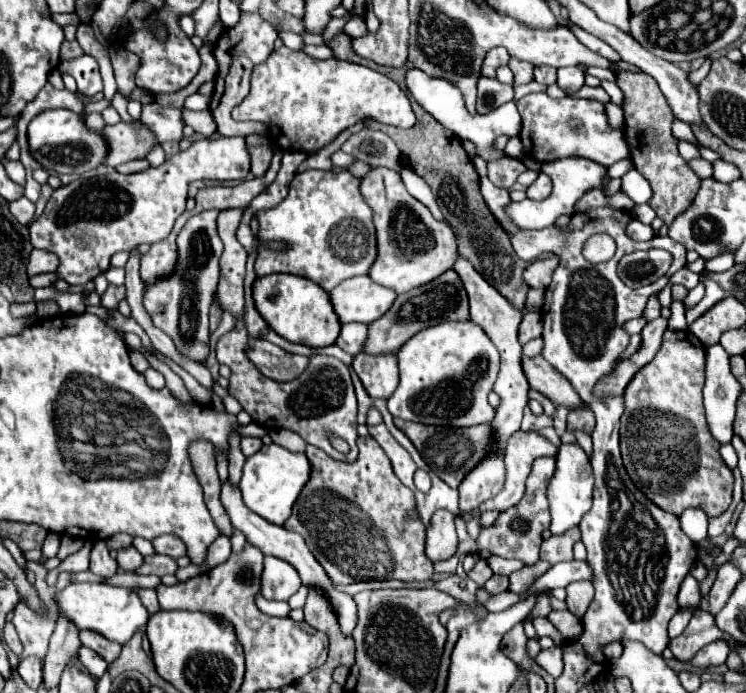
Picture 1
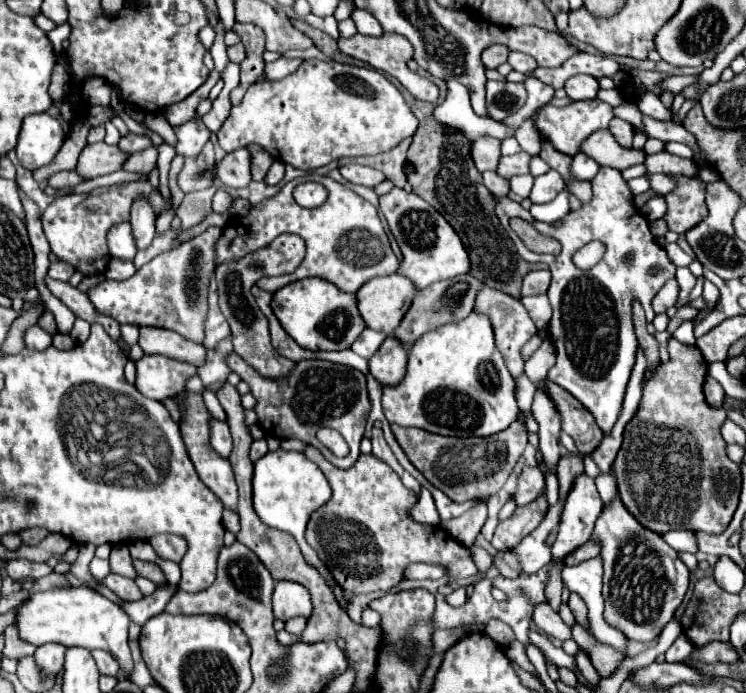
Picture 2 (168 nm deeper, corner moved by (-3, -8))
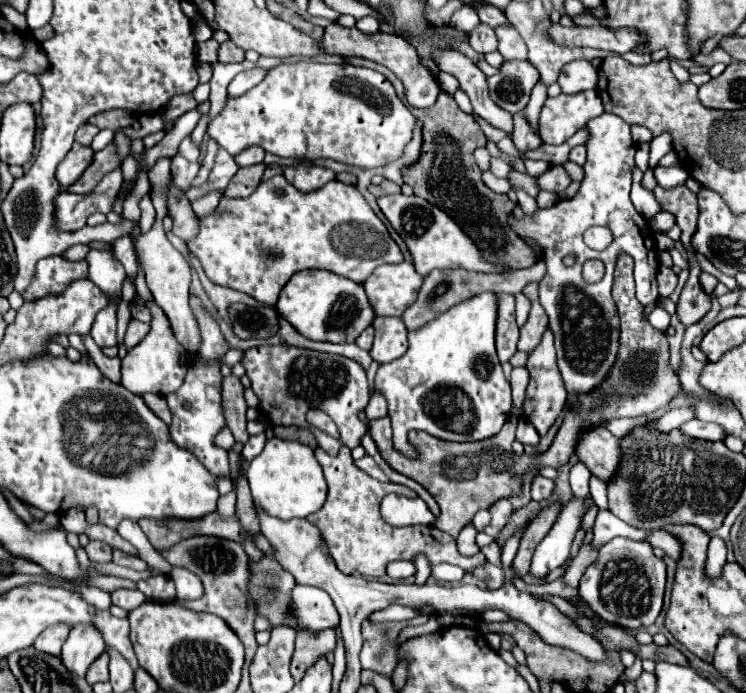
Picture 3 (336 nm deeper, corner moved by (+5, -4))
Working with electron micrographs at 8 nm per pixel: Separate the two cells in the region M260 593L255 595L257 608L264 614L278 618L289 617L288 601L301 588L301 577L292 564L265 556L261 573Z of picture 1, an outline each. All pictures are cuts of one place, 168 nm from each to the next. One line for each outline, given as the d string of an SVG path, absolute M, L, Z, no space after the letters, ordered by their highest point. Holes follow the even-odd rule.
M265 556L260 581L260 594L270 601L289 601L302 585L294 566L275 556Z
M260 593L255 595L255 603L257 608L264 614L278 618L289 617L290 608L288 601L270 601L262 597Z

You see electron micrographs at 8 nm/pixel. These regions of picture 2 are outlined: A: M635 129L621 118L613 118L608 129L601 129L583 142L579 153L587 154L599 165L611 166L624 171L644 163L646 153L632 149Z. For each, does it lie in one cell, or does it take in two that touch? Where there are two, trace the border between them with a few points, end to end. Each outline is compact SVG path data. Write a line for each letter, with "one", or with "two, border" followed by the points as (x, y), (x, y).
A: two, border (606, 129), (620, 145), (631, 149)

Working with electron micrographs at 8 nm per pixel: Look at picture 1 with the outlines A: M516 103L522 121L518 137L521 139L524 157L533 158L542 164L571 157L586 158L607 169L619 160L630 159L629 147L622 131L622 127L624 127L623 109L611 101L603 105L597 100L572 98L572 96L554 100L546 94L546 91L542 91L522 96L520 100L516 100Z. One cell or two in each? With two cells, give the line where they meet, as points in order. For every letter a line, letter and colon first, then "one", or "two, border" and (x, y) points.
A: two, border (604, 105), (606, 122), (621, 131)

